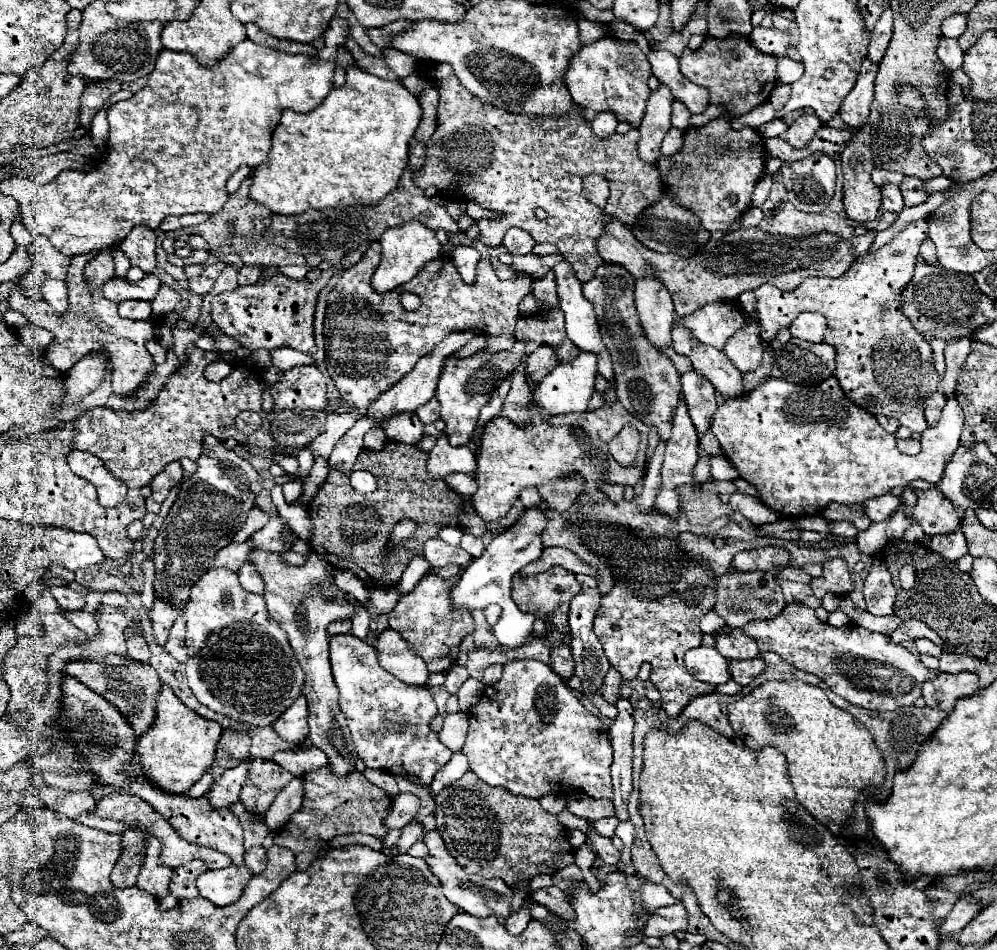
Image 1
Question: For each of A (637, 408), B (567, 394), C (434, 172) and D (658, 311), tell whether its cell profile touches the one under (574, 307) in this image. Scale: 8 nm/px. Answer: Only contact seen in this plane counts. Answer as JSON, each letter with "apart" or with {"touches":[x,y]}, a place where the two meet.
{"A":{"touches":[599,331]},"B":{"touches":[595,354]},"C":{"touches":[573,270]},"D":"apart"}

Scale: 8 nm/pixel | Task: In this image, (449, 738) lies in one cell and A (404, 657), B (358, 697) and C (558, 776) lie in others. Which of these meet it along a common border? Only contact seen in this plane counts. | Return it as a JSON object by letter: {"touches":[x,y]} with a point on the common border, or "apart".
{"A":"apart","B":{"touches":[444,743]},"C":{"touches":[466,732]}}

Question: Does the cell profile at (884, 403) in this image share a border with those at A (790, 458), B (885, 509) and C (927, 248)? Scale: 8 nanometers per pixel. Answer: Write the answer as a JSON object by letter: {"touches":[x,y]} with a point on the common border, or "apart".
{"A":{"touches":[853,399]},"B":"apart","C":{"touches":[920,246]}}

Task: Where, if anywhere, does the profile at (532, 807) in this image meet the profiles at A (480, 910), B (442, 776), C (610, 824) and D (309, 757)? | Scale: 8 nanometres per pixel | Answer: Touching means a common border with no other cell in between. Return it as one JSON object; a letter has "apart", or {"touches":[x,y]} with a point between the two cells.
{"A":{"touches":[464,867]},"B":{"touches":[451,783]},"C":"apart","D":"apart"}

